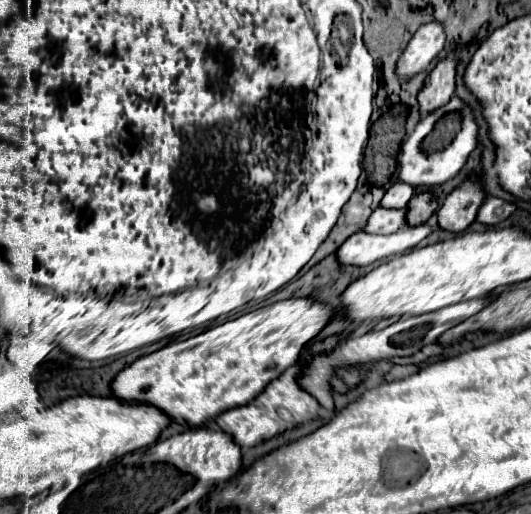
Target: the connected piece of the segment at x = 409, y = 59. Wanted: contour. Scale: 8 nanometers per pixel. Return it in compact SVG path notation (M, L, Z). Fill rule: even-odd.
M430 21L430 23L422 25L410 39L404 53L400 55L396 73L400 77L418 75L444 49L444 45L446 45L446 31L444 31L442 23Z

